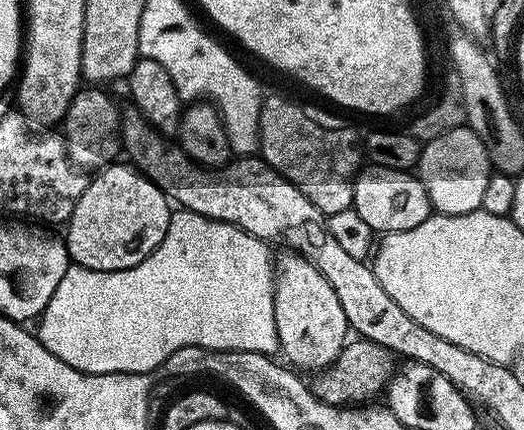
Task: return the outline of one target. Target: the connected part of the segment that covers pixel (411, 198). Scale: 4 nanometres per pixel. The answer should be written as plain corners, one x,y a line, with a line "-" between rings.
374,165
364,166
359,174
355,176
355,188
353,189
351,206
354,211
361,213
365,225
369,225
371,230
376,233
414,229
433,214
429,193
425,193
425,185
420,181
418,174
411,171
385,169

